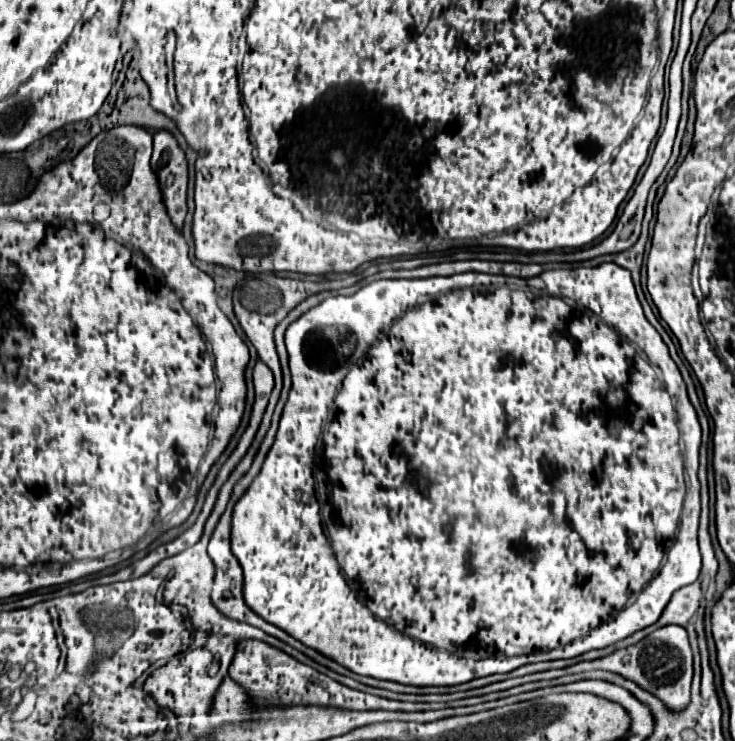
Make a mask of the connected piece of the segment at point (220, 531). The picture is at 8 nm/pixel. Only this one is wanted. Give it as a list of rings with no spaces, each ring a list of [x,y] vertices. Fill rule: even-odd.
[[[228,506],[228,510],[222,514],[222,518],[220,518],[220,522],[218,522],[218,526],[216,526],[212,538],[210,538],[208,554],[210,554],[210,558],[212,558],[214,566],[216,566],[214,588],[212,588],[212,604],[214,604],[224,616],[228,616],[228,618],[232,618],[232,620],[238,620],[238,622],[252,624],[252,626],[264,630],[266,634],[280,638],[282,642],[294,640],[294,638],[288,636],[284,630],[280,630],[280,628],[276,628],[274,624],[268,624],[266,620],[262,620],[254,610],[250,610],[250,608],[246,606],[246,602],[244,602],[244,598],[242,598],[242,568],[238,566],[236,556],[230,552],[230,506]]]

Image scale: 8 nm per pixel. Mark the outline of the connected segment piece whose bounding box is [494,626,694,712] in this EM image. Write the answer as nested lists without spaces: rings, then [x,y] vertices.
[[[662,626],[662,628],[654,630],[650,636],[646,636],[644,640],[640,640],[638,644],[624,648],[624,650],[616,650],[600,660],[578,662],[578,664],[562,668],[562,670],[548,670],[548,672],[540,672],[540,674],[528,674],[522,678],[496,682],[494,690],[508,690],[512,686],[520,686],[526,682],[552,680],[552,678],[558,678],[564,674],[576,674],[576,672],[588,672],[588,670],[608,670],[608,672],[626,676],[628,680],[632,680],[634,684],[638,684],[640,688],[644,688],[646,692],[656,696],[658,700],[662,700],[664,706],[672,712],[680,712],[690,704],[690,684],[692,684],[692,674],[694,674],[692,648],[688,642],[688,632],[682,626]]]

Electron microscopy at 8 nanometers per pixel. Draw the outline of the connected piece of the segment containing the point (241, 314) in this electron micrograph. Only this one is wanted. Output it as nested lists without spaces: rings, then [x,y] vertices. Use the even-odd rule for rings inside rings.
[[[260,274],[260,276],[244,278],[234,288],[234,294],[232,294],[234,314],[236,314],[244,334],[248,336],[248,340],[254,344],[258,358],[274,372],[276,396],[280,394],[280,388],[282,388],[282,370],[280,370],[280,362],[276,360],[276,348],[274,348],[274,328],[276,328],[276,324],[298,302],[302,302],[308,294],[316,294],[320,290],[338,290],[338,288],[344,288],[344,286],[352,286],[356,280],[360,280],[356,274],[348,274],[346,278],[324,280],[324,282],[308,282],[308,280],[296,280],[296,278],[280,278],[280,276],[274,276],[274,274]],[[262,312],[268,312],[268,314],[262,314]]]

